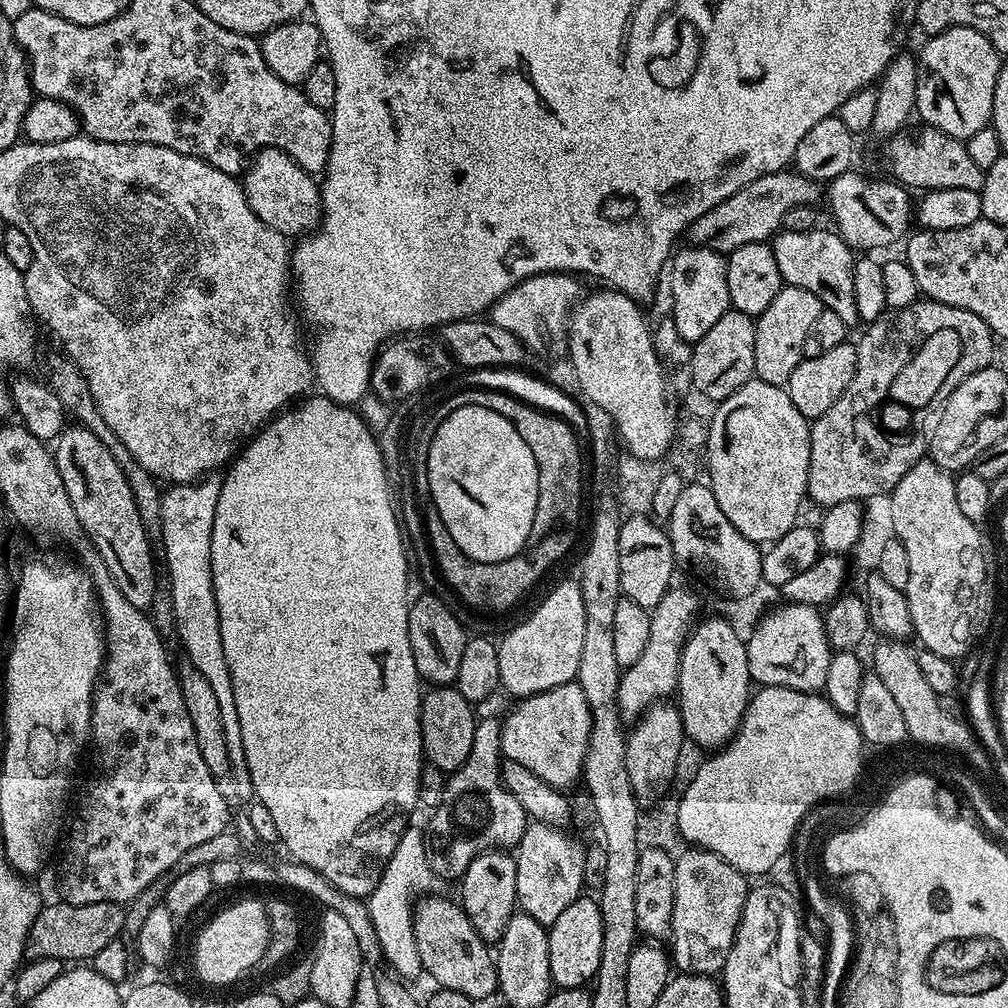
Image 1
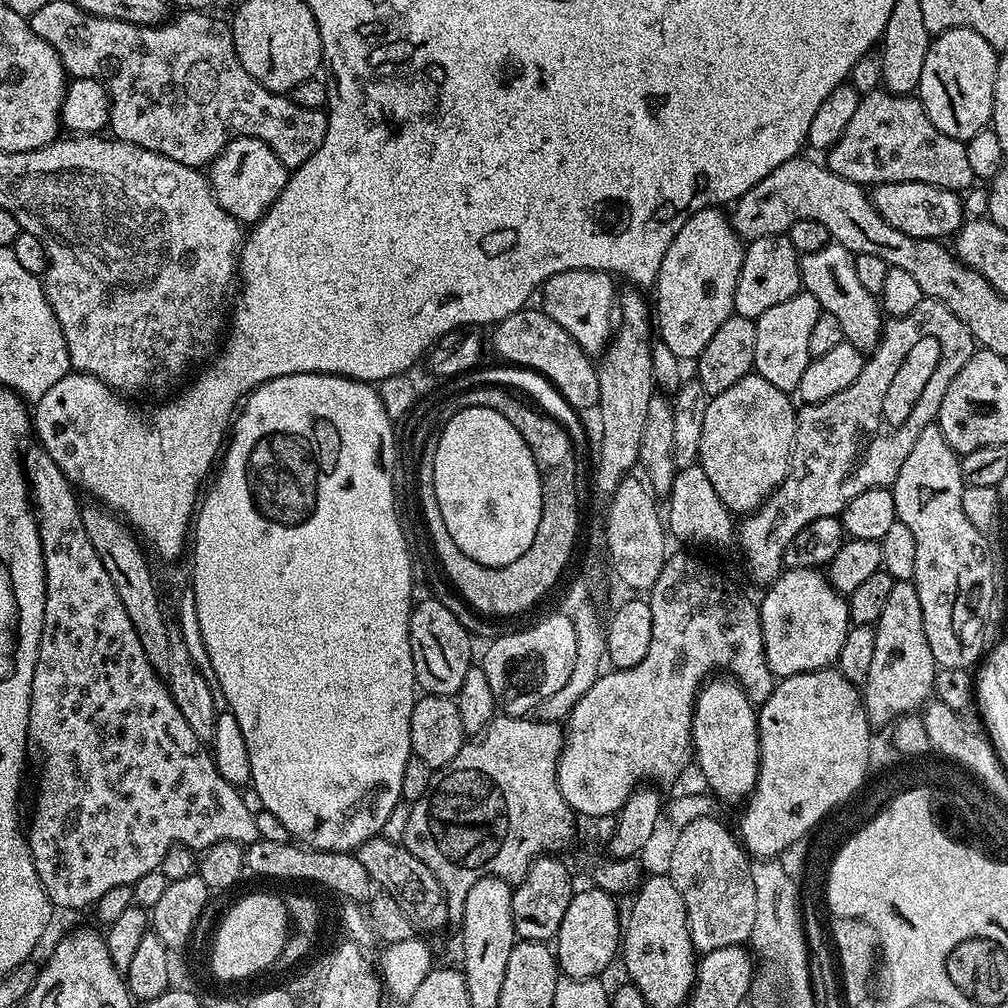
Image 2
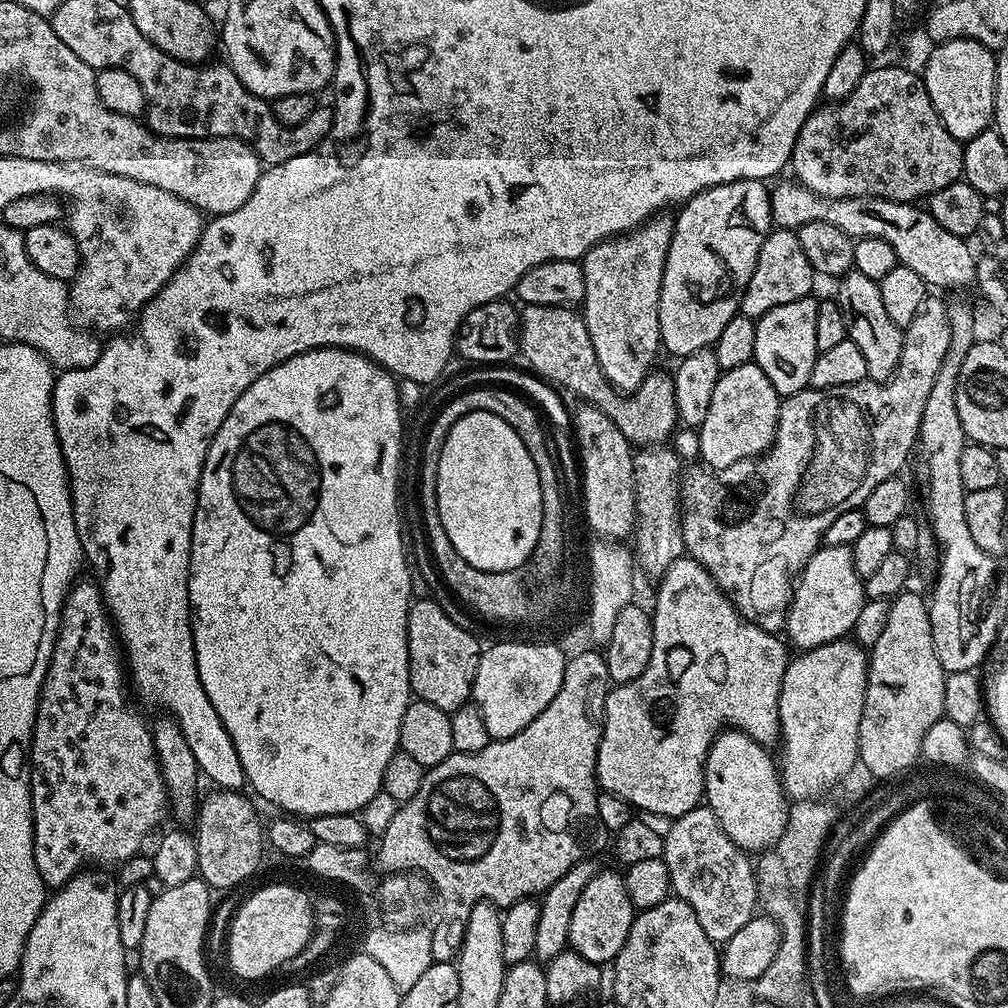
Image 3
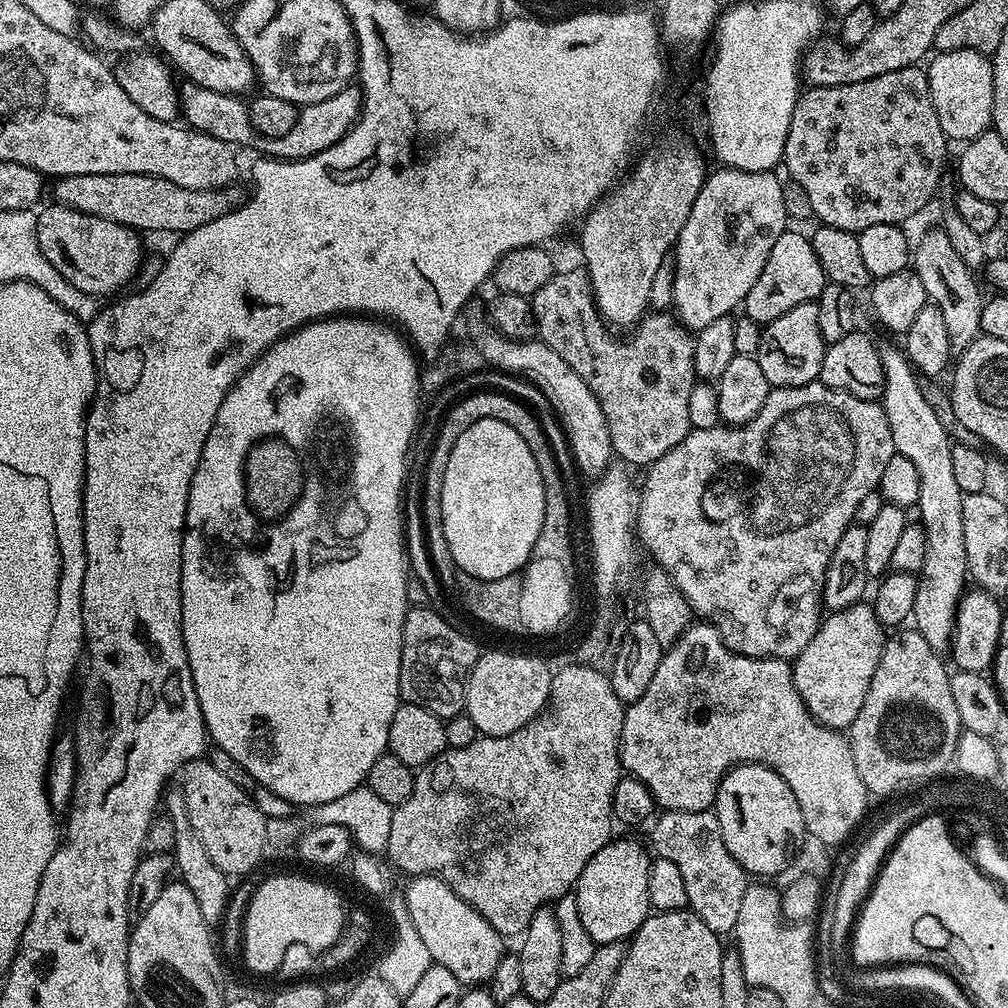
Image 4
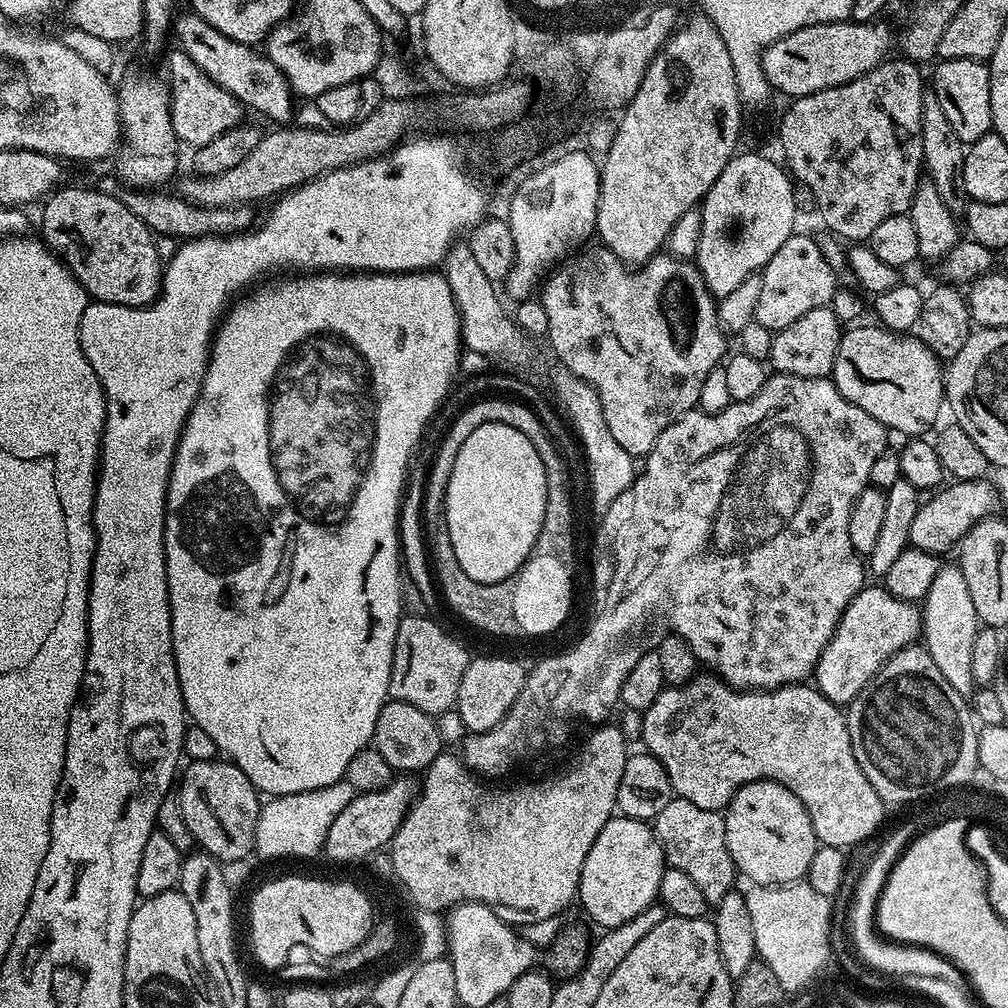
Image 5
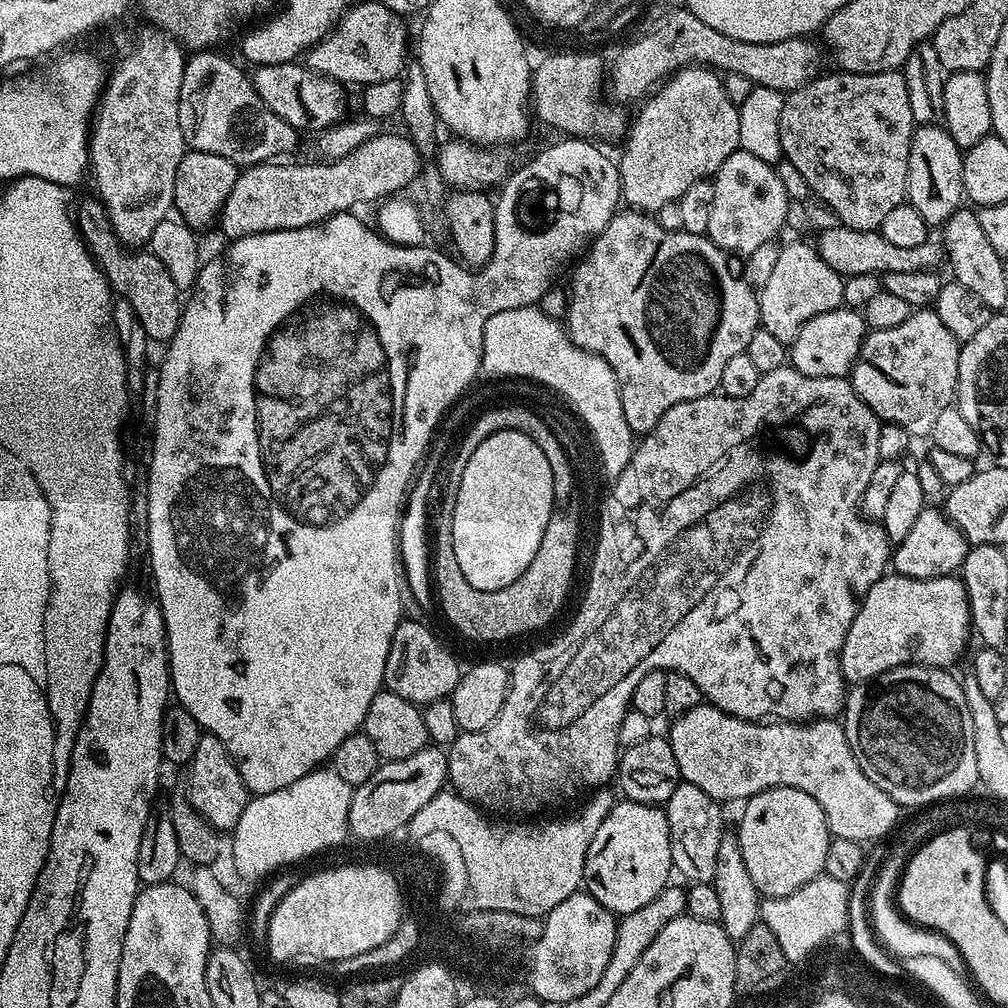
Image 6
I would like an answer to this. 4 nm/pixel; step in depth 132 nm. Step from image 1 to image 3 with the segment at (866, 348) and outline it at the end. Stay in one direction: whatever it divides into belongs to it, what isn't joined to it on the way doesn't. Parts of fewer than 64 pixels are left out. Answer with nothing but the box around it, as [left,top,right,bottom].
[680,295,950,633]

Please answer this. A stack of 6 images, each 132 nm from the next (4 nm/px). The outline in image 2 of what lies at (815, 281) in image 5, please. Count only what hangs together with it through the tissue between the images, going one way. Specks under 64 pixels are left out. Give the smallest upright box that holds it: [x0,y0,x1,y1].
[732,234,801,320]

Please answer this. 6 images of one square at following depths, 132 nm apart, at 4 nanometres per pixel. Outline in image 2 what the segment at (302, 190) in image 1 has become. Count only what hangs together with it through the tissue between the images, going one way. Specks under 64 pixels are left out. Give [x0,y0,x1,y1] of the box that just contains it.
[206,136,290,226]

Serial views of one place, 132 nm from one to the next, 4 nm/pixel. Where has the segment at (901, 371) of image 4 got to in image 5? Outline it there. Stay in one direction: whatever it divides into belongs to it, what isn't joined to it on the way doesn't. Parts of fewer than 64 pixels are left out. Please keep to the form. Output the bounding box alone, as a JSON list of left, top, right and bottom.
[922,566,981,698]

